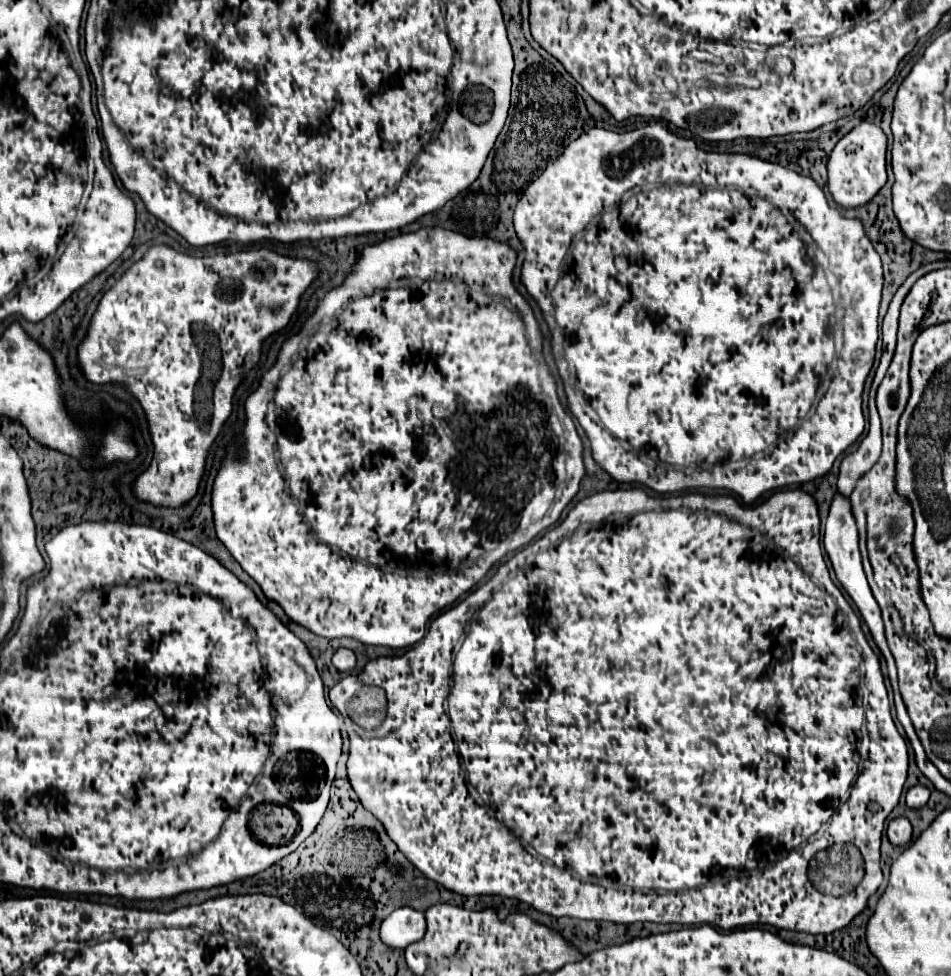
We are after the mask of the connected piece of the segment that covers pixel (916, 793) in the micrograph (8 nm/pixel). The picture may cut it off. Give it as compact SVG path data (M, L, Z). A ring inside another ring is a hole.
M914 785L914 787L906 793L906 803L908 803L908 807L918 809L918 807L926 805L928 797L930 797L930 791L928 791L924 785Z

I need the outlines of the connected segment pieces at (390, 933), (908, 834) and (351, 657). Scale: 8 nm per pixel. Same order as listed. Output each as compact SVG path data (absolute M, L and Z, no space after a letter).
M400 907L390 913L380 925L380 939L392 949L406 949L410 943L420 941L426 933L424 913L410 907Z
M896 817L890 821L886 833L894 845L906 845L912 839L912 825L906 817Z
M338 649L334 653L334 657L332 657L332 663L334 663L334 667L338 671L348 673L348 671L352 671L356 667L356 655L350 649Z

